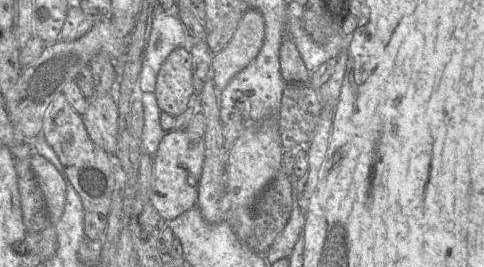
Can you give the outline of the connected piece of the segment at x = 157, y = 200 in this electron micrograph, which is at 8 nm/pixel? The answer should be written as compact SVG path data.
M171 130L162 138L153 158L150 201L159 215L172 220L197 206L198 183L205 159L205 144L191 141L186 131Z

